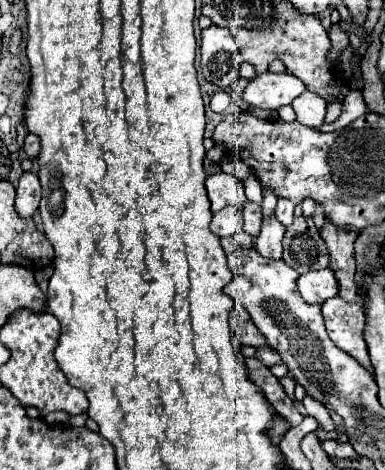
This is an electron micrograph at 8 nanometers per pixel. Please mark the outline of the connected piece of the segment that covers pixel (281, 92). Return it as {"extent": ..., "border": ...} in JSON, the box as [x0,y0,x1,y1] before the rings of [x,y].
{"extent":[243,73,305,109],"border":[[[259,73],[247,81],[243,99],[251,107],[259,109],[281,109],[291,105],[305,91],[305,85],[291,73]]]}

